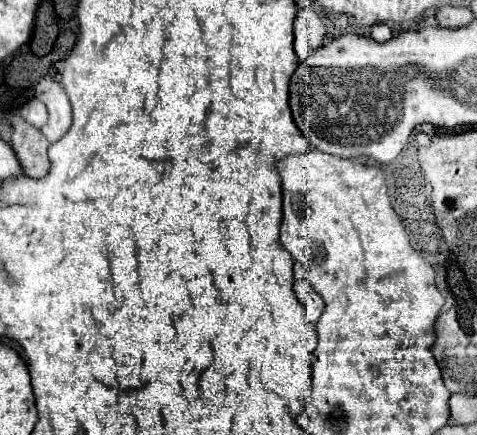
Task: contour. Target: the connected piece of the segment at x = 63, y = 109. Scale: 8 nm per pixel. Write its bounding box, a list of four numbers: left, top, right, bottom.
[35,79,71,143]

